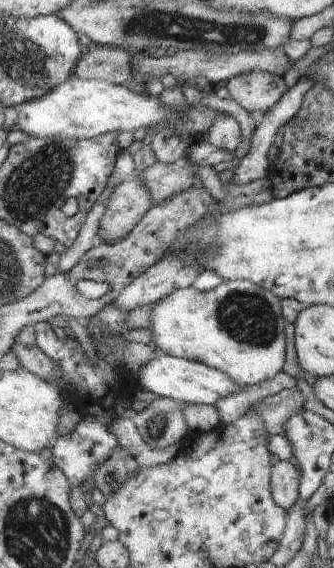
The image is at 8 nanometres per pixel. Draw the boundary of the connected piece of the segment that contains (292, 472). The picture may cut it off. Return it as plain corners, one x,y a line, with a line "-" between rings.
280,460
270,468
269,492
271,500
286,512
297,502
300,476
298,470
287,461

